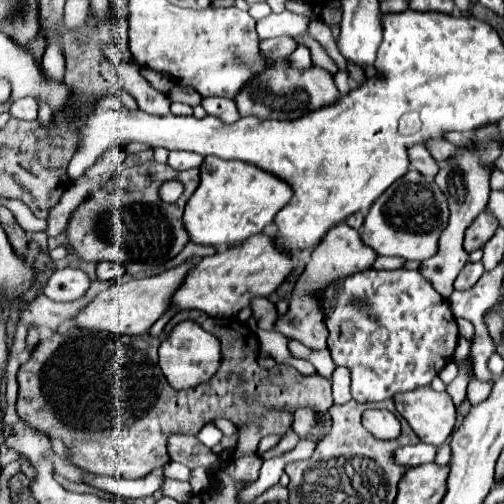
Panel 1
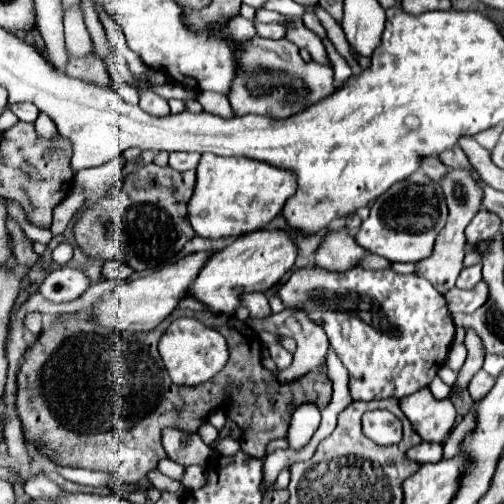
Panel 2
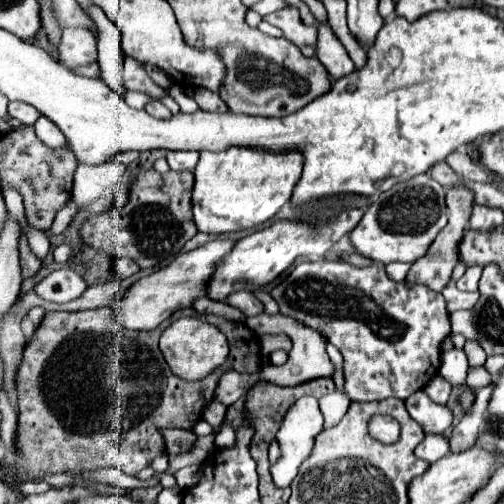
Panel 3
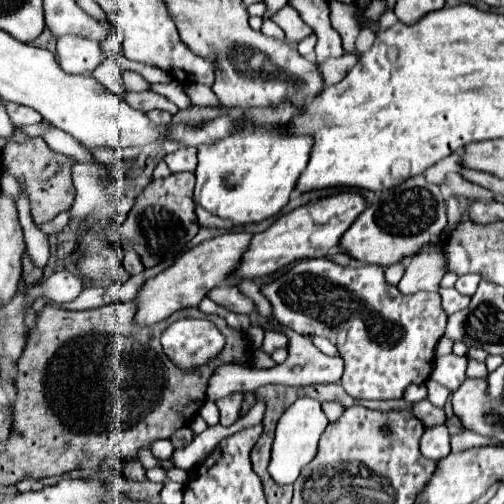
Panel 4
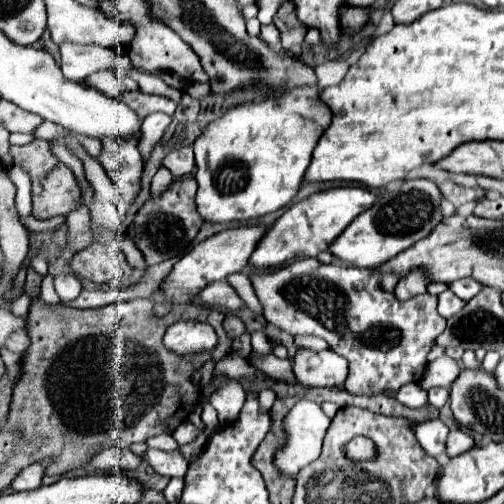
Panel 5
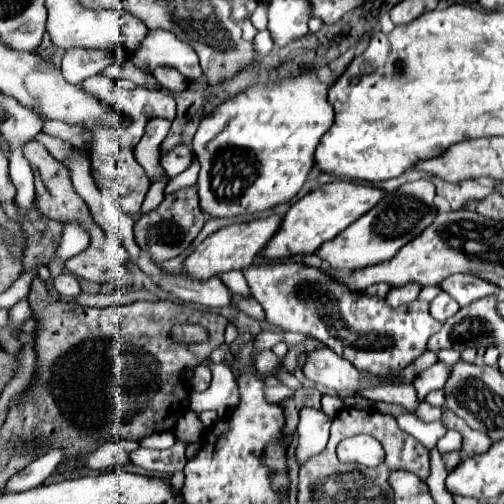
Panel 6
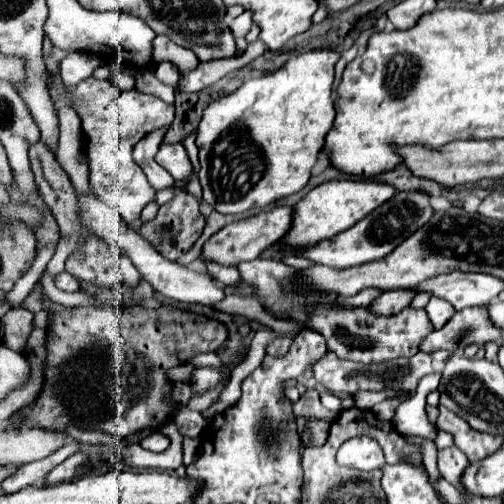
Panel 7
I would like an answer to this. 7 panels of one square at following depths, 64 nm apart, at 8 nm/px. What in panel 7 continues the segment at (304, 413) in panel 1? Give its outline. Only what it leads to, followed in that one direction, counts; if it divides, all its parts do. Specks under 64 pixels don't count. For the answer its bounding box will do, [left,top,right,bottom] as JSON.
[308,418,330,446]

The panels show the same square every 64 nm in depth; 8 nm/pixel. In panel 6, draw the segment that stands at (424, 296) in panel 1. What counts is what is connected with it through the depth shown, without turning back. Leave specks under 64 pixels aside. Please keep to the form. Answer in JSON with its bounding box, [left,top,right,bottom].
[242,260,442,372]

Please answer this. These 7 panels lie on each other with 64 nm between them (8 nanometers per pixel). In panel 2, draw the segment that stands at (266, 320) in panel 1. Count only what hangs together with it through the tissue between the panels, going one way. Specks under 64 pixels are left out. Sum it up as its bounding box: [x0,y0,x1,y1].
[244,292,270,318]

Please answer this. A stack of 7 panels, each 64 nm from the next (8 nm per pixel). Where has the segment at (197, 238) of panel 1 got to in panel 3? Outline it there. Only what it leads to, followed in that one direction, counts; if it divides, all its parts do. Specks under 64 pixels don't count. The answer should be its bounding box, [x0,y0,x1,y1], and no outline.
[194,146,302,234]

